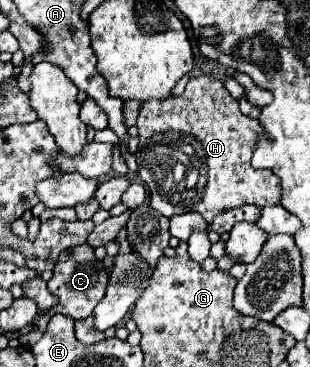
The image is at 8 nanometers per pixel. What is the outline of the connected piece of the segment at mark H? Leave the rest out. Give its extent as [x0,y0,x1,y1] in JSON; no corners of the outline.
[138,76,280,222]

